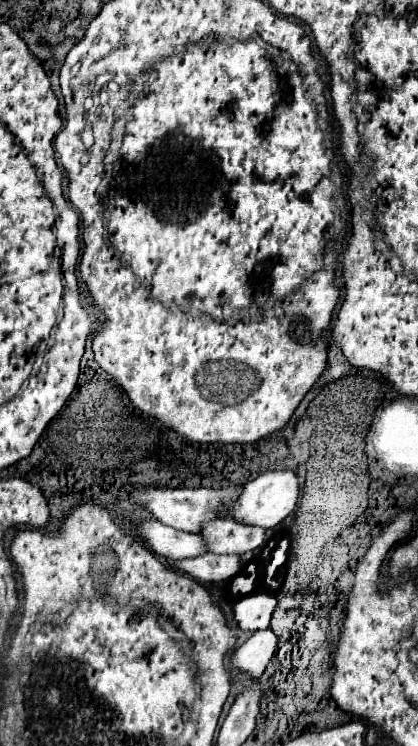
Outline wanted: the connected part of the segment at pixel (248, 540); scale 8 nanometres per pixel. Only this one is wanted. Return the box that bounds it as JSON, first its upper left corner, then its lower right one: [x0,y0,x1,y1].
[201,519,265,555]

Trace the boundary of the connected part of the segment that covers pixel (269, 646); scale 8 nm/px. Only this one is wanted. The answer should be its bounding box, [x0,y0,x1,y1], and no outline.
[231,629,277,677]

